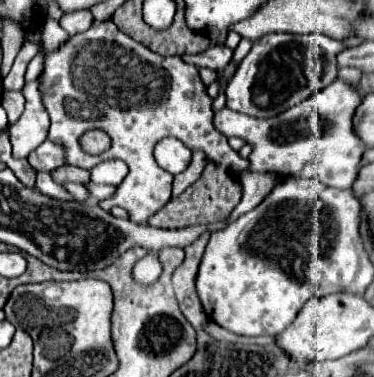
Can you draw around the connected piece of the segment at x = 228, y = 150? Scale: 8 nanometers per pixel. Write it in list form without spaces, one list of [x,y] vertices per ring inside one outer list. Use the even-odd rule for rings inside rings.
[[[111,20],[107,22],[93,22],[93,26],[87,32],[81,32],[77,36],[71,36],[67,44],[63,44],[59,50],[47,54],[45,58],[45,70],[41,74],[43,84],[43,104],[51,116],[51,128],[49,128],[49,140],[61,142],[67,152],[67,160],[71,166],[91,170],[95,164],[111,158],[119,158],[129,166],[129,174],[119,184],[115,194],[99,203],[99,206],[110,211],[114,206],[121,206],[129,210],[131,220],[147,220],[151,214],[155,214],[161,206],[165,206],[171,198],[171,184],[173,176],[159,168],[159,164],[153,158],[155,144],[165,136],[175,136],[187,148],[203,150],[209,160],[223,164],[235,172],[247,172],[247,160],[243,160],[229,144],[227,138],[215,130],[213,126],[213,98],[207,94],[205,84],[199,78],[199,68],[193,64],[183,62],[179,56],[161,56],[151,52],[149,48],[141,46],[127,34],[123,34],[117,26],[113,26]],[[89,130],[103,130],[111,138],[109,152],[101,152],[97,156],[87,154],[79,138],[83,132]]]

